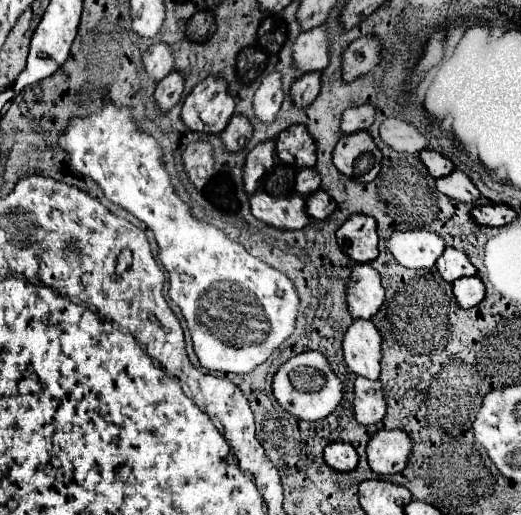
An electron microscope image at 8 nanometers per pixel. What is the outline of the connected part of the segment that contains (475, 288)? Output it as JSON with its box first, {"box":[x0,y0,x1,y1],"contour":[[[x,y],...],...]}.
{"box":[452,276,484,308],"contour":[[[462,276],[452,284],[452,292],[456,296],[456,302],[462,308],[476,306],[484,298],[484,284],[478,276]]]}

